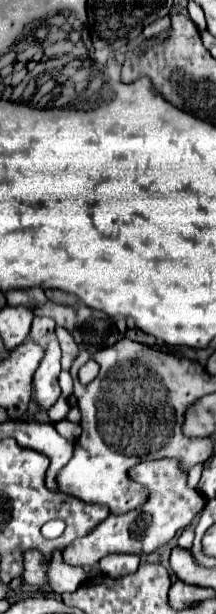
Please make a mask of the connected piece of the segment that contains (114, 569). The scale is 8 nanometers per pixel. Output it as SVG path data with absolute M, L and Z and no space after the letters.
M110 554L110 556L104 556L98 566L104 574L108 576L124 576L124 574L132 574L138 570L138 564L140 564L140 556L138 554Z

